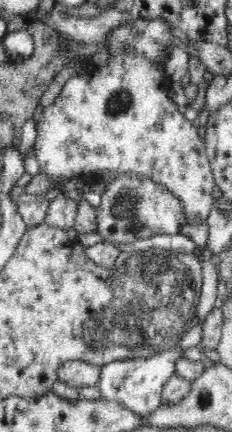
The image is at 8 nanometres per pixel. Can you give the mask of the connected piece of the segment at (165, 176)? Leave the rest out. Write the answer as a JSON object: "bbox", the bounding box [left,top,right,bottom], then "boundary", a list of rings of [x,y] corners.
{"bbox":[32,17,216,225],"boundary":[[[160,17],[111,28],[108,31],[110,37],[106,39],[106,43],[110,43],[110,63],[90,73],[76,74],[64,83],[59,96],[44,108],[32,149],[40,171],[51,179],[69,180],[75,175],[86,178],[94,175],[96,178],[101,172],[137,173],[153,179],[181,200],[188,223],[198,225],[207,221],[212,207],[216,206],[212,198],[215,179],[205,153],[205,143],[196,130],[197,123],[191,124],[185,119],[168,96],[171,80],[160,63],[169,58],[170,47],[175,43],[171,30],[172,26],[163,18],[160,21]]]}

